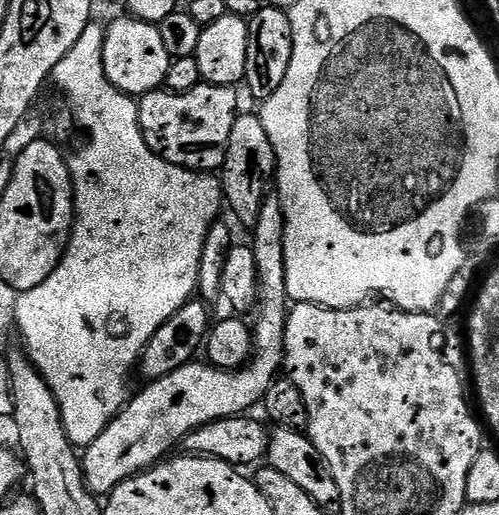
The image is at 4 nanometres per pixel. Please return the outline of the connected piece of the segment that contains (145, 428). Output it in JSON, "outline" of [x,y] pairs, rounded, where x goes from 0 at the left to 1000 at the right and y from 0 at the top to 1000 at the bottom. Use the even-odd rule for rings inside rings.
{"outline":[[[557,379],[535,381],[521,402],[521,417],[505,439],[509,468],[505,482],[513,495],[513,534],[517,536],[517,590],[505,602],[505,683],[501,699],[483,717],[433,717],[419,705],[383,705],[367,717],[345,720],[345,728],[329,728],[321,736],[293,744],[293,750],[255,777],[244,796],[228,808],[200,837],[200,845],[180,864],[170,866],[162,882],[164,920],[172,944],[190,961],[216,961],[240,938],[259,926],[275,926],[295,911],[319,901],[343,876],[355,874],[363,856],[393,829],[409,829],[433,814],[451,810],[481,810],[503,800],[507,786],[515,788],[533,769],[537,751],[559,730],[573,699],[569,682],[569,643],[573,641],[573,612],[577,579],[573,573],[573,520],[569,518],[569,410],[565,386]]]}

